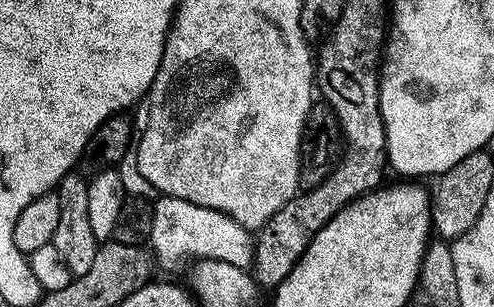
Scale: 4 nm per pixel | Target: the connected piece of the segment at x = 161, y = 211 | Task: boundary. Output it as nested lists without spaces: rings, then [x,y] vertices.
[[[165,195],[156,200],[154,200],[151,212],[153,225],[149,247],[162,266],[164,263],[167,267],[175,267],[178,263],[185,262],[186,259],[191,259],[190,261],[216,259],[244,269],[252,266],[252,232],[235,221],[233,217],[217,209],[193,205],[189,201],[172,195]]]

